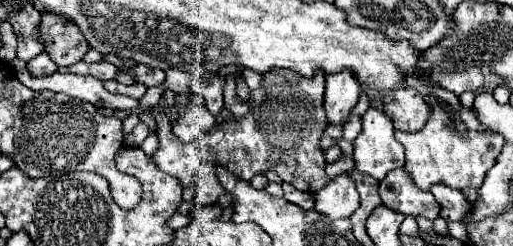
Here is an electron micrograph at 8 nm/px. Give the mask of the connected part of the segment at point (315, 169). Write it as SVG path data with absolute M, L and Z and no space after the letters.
M272 69L264 73L262 87L252 91L248 101L250 113L242 119L230 119L212 133L198 137L192 143L182 143L168 127L166 113L156 113L158 139L160 147L156 151L156 165L164 173L176 177L182 187L196 187L198 205L214 205L216 199L224 193L214 167L226 167L230 175L250 181L254 175L270 169L278 173L282 181L292 183L298 191L316 193L320 191L330 177L326 175L322 149L316 145L318 137L326 129L326 115L322 107L324 97L324 75L316 73L312 79L306 79L290 69Z

